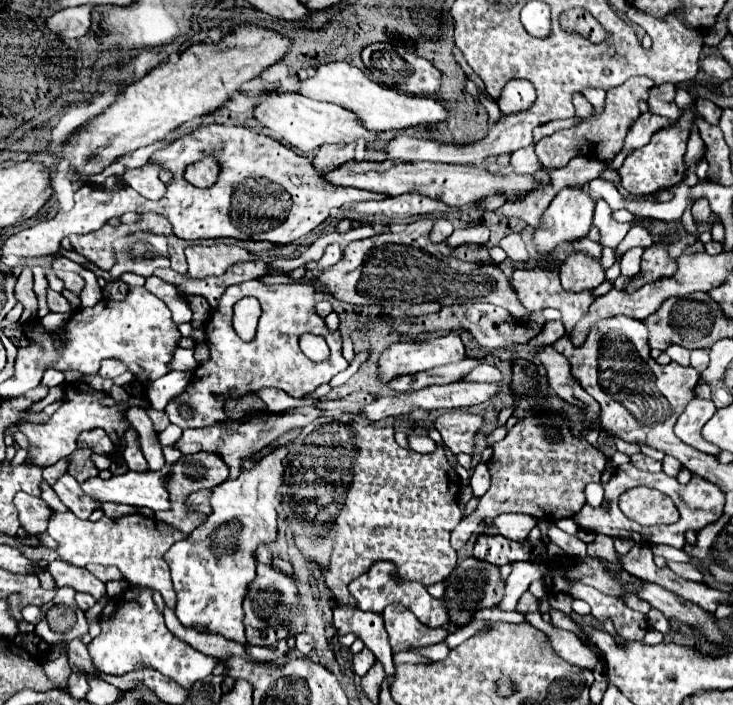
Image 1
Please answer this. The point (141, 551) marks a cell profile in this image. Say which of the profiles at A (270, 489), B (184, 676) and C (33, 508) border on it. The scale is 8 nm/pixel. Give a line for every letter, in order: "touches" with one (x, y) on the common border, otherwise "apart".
A: touches (169, 570)
B: touches (141, 586)
C: touches (47, 521)

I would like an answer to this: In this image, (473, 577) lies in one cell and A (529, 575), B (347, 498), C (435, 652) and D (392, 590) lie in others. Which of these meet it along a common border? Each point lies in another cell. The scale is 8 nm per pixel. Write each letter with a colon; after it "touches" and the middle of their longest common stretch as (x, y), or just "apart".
A: touches (503, 593)
B: touches (451, 571)
C: apart
D: touches (446, 610)

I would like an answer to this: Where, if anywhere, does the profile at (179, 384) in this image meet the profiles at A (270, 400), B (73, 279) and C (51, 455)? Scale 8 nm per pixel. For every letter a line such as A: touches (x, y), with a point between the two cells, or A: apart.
A: apart
B: apart
C: touches (153, 406)

